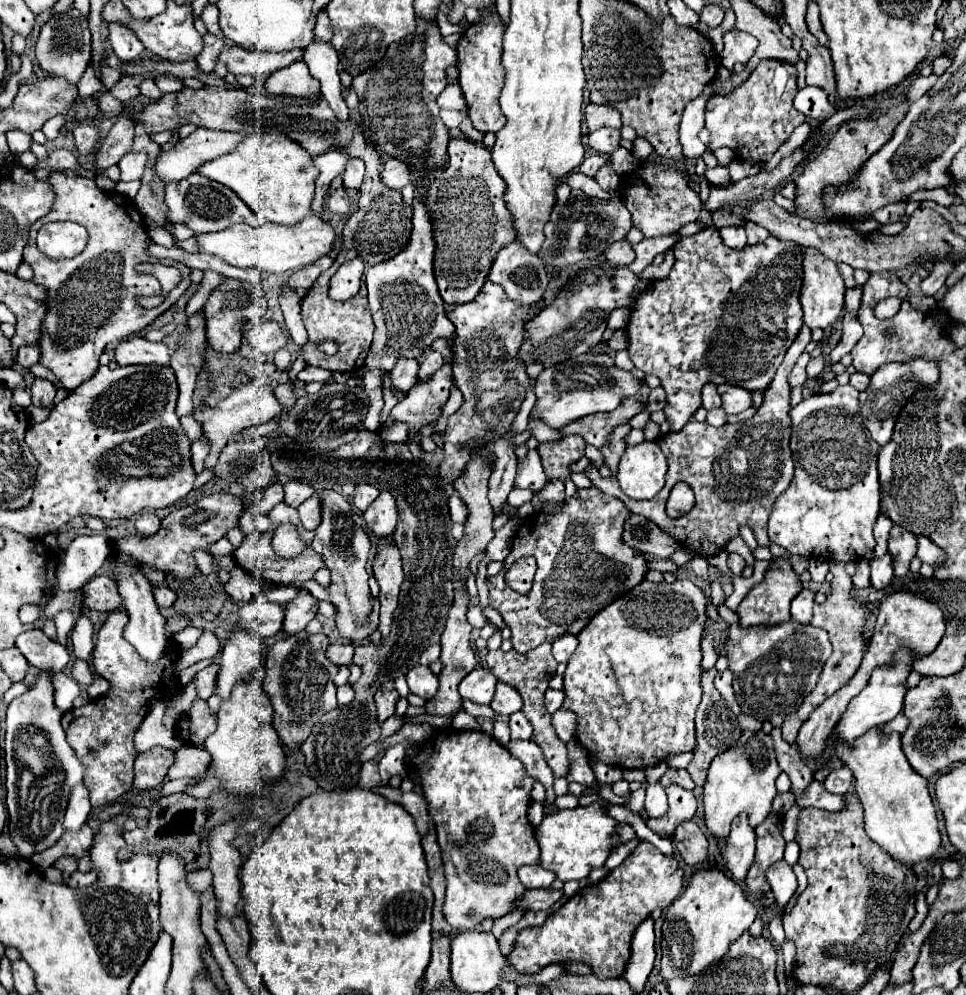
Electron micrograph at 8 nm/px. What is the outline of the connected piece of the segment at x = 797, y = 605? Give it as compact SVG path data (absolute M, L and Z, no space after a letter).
M803 588L795 600L791 602L791 618L797 622L809 622L813 616L813 604L815 604L815 592Z

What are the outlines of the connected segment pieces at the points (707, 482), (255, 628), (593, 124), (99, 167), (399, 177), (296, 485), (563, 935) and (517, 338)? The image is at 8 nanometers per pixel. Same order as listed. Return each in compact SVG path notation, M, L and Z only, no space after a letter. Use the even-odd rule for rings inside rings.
M803 326L799 330L799 338L795 338L791 348L787 350L783 364L779 366L773 382L765 388L763 404L753 418L737 424L725 424L719 428L691 420L681 432L659 438L659 444L669 460L669 480L655 500L637 502L626 496L618 480L613 477L601 477L601 480L595 480L595 482L591 480L593 485L607 495L621 498L631 512L649 518L663 532L675 536L685 548L693 550L699 556L709 558L721 552L723 546L733 536L739 534L739 526L743 524L747 524L753 530L759 546L769 546L767 520L769 520L771 508L777 496L781 496L787 490L793 478L793 458L789 448L789 438L791 438L789 390L791 388L787 382L787 376L809 342L811 342L811 330ZM679 480L693 486L697 502L689 514L685 514L683 518L671 520L665 514L665 502L667 502L669 490Z
M263 594L239 608L239 622L245 630L259 638L269 638L281 632L285 608L281 604L267 602Z
M587 104L587 108L585 108L585 124L587 124L589 132L593 132L597 128L603 128L603 126L621 128L621 118L619 118L619 112L613 106Z
M121 116L113 124L113 128L107 134L107 138L97 148L93 172L107 170L109 166L117 164L131 150L131 144L133 144L133 128L135 128L135 124L127 116Z
M389 158L381 168L381 176L383 176L385 184L395 190L401 190L405 184L409 184L413 180L411 170L407 170L407 166L403 166L403 162L399 162L399 158Z
M287 482L285 484L285 504L293 506L293 508L303 504L313 494L315 494L315 490L309 484L301 484L301 482Z
M639 842L637 848L631 850L631 854L619 864L615 870L609 872L609 876L585 890L579 890L575 896L571 896L557 912L553 912L543 926L537 928L525 928L519 932L517 944L513 952L507 956L511 966L515 966L521 974L535 974L539 968L563 962L563 960L577 960L585 962L593 968L593 974L597 978L619 978L625 970L627 958L629 958L629 946L631 946L631 936L635 928L655 910L655 908L665 908L669 906L683 888L683 870L675 856L665 856L653 844L649 842Z
M487 280L475 302L449 308L447 318L455 326L455 336L451 340L453 378L455 386L463 392L463 406L447 418L447 428L443 434L445 456L439 466L439 474L443 480L455 482L455 478L463 476L473 452L485 460L493 458L487 446L509 430L509 424L517 414L515 410L521 408L525 390L533 388L533 380L525 374L525 366L517 356L519 346L527 340L525 324L533 316L531 306L519 306L517 302L511 302L501 286ZM471 440L477 440L477 444L469 450L463 450L461 444L469 444Z

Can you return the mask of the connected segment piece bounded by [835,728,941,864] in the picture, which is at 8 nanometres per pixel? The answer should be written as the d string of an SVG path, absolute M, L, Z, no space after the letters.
M879 728L867 730L867 734L859 736L855 742L837 742L835 752L853 772L869 838L883 846L897 862L927 862L941 848L937 812L927 790L927 780L911 770L901 750L901 734L885 734Z

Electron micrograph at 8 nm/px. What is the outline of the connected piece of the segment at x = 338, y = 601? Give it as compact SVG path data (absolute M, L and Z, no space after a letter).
M325 490L321 494L321 504L323 504L323 522L315 530L315 538L311 542L311 548L323 558L327 570L331 572L331 584L321 586L315 580L305 582L303 586L317 598L331 602L337 610L335 624L339 630L339 636L345 638L347 642L361 642L371 638L377 632L375 622L369 620L371 606L373 606L373 596L369 590L369 574L367 574L367 558L369 558L369 536L365 532L365 522L361 514L337 492Z

